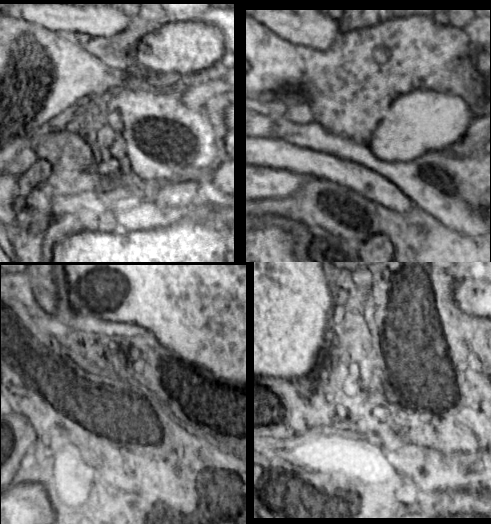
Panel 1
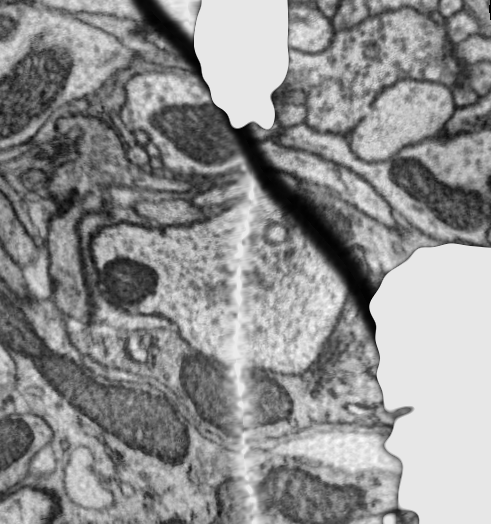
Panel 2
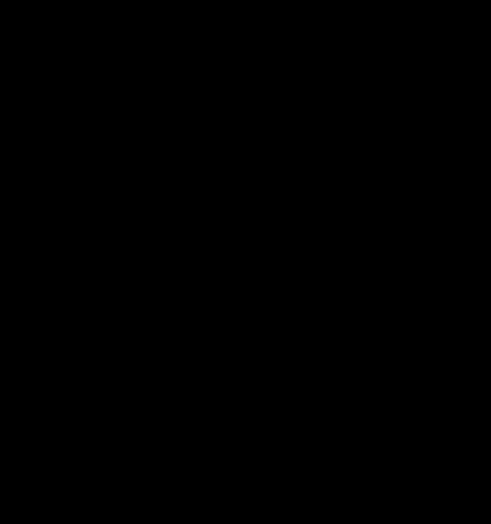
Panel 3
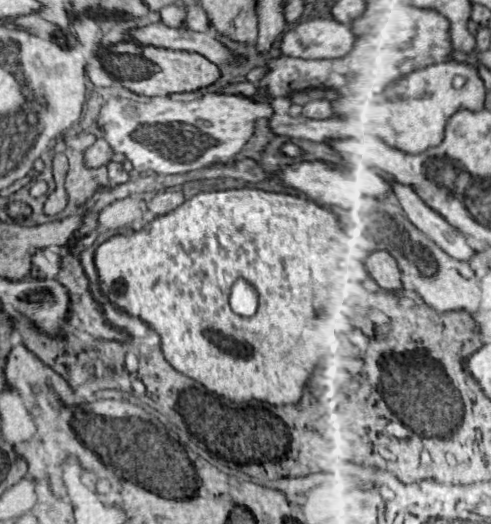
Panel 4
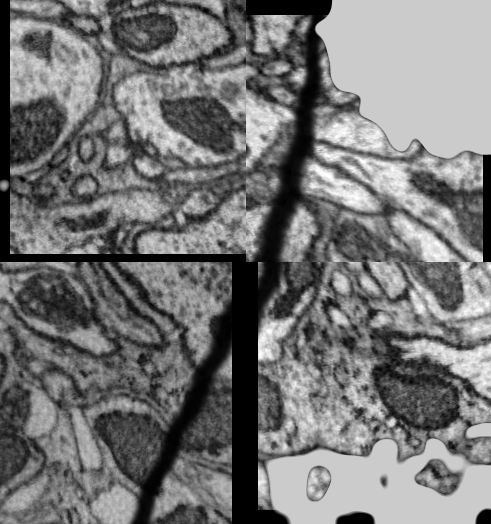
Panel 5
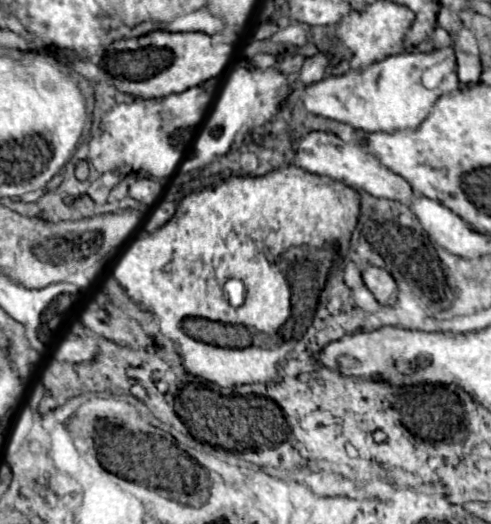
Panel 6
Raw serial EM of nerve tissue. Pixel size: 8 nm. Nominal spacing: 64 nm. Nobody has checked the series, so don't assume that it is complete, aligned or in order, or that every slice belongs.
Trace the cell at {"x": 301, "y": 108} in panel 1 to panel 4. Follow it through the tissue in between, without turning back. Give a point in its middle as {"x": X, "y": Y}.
{"x": 317, "y": 109}

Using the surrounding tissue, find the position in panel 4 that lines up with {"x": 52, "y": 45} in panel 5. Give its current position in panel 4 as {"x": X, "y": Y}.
{"x": 23, "y": 61}

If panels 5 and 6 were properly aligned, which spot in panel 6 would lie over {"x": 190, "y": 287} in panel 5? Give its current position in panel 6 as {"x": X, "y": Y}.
{"x": 162, "y": 284}

